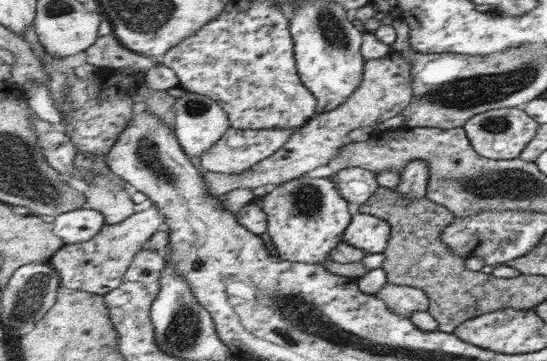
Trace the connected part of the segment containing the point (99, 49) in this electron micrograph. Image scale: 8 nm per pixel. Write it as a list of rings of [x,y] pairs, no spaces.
[[[110,33],[100,37],[97,42],[86,52],[85,63],[98,68],[120,69],[131,67],[138,71],[145,71],[147,68],[154,67],[154,62],[159,63],[159,59],[147,59],[142,54],[128,49],[117,37]]]

